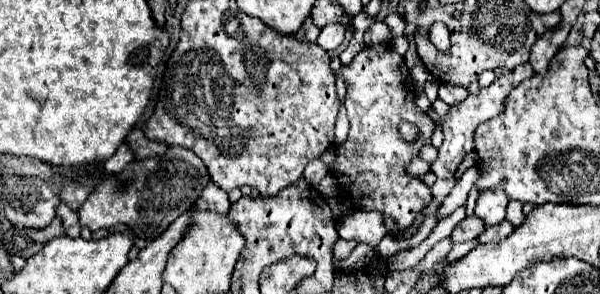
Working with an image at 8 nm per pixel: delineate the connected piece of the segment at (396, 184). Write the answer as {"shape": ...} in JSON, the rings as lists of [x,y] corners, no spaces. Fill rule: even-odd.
{"shape":[[[378,43],[376,47],[362,49],[352,59],[352,63],[342,65],[336,71],[336,77],[344,79],[348,85],[344,107],[348,109],[350,133],[346,141],[336,147],[334,165],[330,171],[330,175],[338,183],[338,195],[328,197],[326,201],[332,211],[344,215],[340,207],[340,195],[346,195],[352,203],[350,209],[376,209],[392,217],[396,229],[402,231],[412,225],[416,213],[428,207],[432,199],[430,187],[426,187],[422,179],[414,181],[406,177],[406,165],[412,157],[418,155],[422,145],[430,143],[434,125],[430,117],[416,107],[416,93],[410,69],[406,67],[404,57],[394,51],[392,43]],[[402,121],[418,127],[420,137],[414,143],[406,141],[400,135],[398,125]]]}

